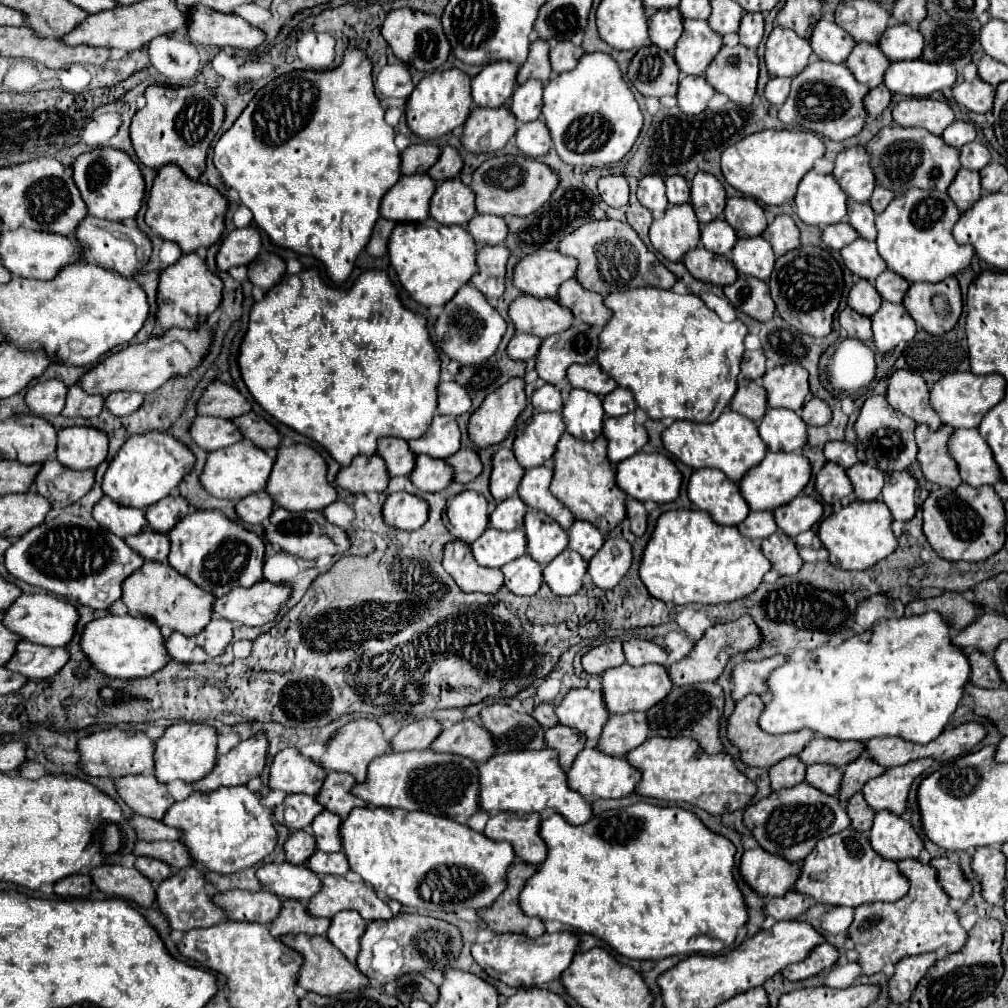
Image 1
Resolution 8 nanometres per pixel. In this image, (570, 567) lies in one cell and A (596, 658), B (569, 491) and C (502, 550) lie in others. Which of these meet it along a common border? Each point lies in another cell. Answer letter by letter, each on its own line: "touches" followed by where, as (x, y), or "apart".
A: apart
B: apart
C: apart

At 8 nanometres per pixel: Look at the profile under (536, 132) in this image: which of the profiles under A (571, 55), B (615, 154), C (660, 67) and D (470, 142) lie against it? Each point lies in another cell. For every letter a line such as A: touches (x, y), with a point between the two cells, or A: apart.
A: apart
B: touches (548, 132)
C: apart
D: touches (516, 131)

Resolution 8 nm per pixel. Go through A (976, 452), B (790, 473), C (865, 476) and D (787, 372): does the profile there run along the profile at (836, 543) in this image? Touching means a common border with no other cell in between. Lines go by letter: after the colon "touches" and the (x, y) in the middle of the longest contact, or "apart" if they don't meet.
A: apart
B: apart
C: touches (867, 501)
D: apart

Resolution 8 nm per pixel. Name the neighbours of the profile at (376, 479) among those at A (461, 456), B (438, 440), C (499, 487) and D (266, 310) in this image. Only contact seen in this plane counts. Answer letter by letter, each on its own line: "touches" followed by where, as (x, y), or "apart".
A: apart
B: apart
C: apart
D: touches (355, 456)

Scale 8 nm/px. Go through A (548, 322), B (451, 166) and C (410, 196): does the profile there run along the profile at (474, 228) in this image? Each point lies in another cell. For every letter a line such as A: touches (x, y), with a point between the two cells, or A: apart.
A: apart
B: apart
C: apart

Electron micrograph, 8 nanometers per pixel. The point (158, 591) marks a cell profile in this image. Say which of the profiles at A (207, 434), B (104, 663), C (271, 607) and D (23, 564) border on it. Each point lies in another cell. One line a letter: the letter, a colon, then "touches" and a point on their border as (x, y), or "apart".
A: apart
B: touches (145, 617)
C: touches (212, 607)
D: touches (127, 578)

